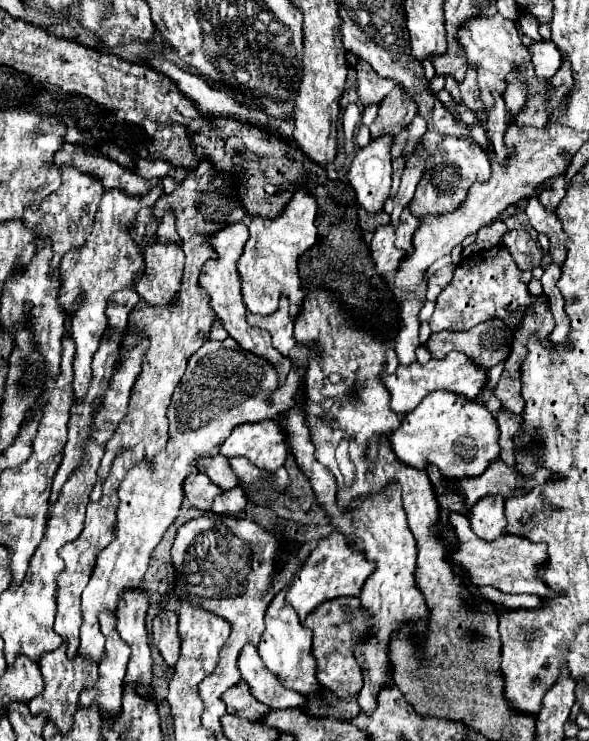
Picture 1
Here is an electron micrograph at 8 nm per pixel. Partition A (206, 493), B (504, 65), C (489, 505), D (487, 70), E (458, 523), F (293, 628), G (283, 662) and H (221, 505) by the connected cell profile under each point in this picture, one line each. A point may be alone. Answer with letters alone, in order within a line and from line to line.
A
B D
C
E
F G
H

